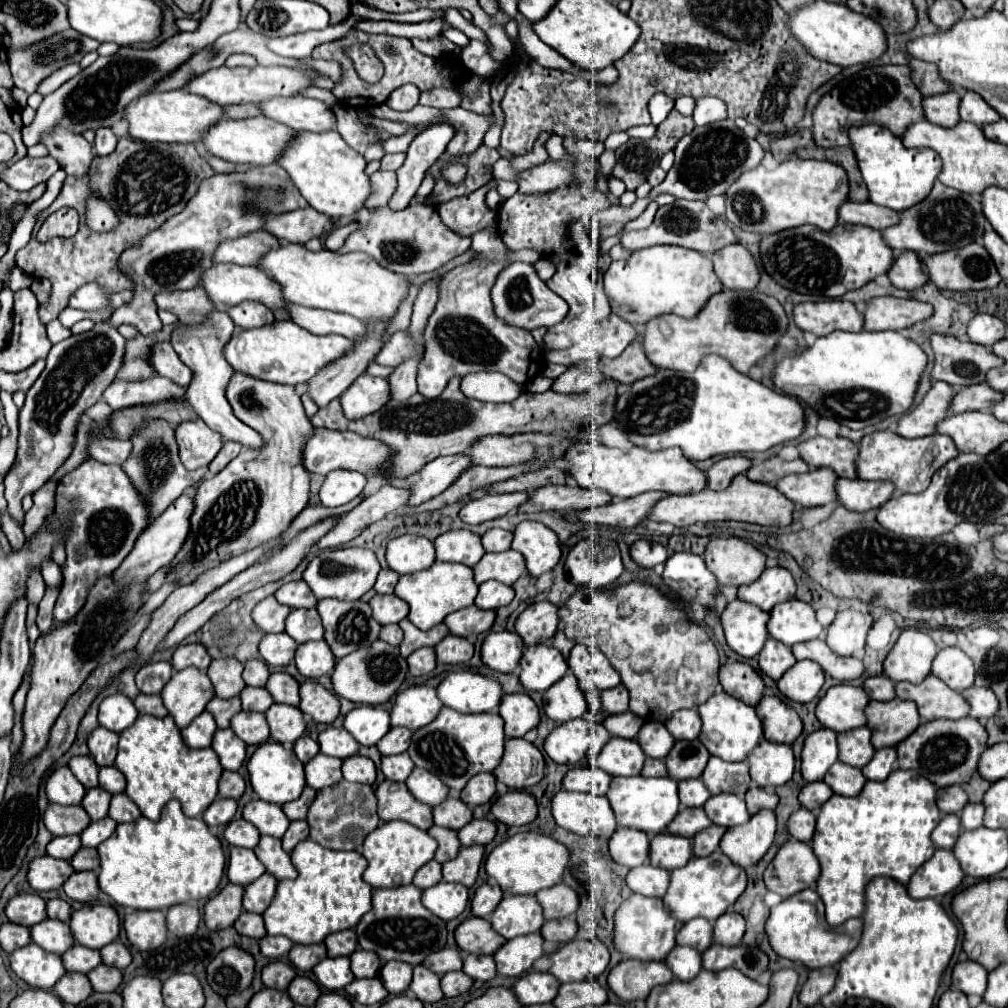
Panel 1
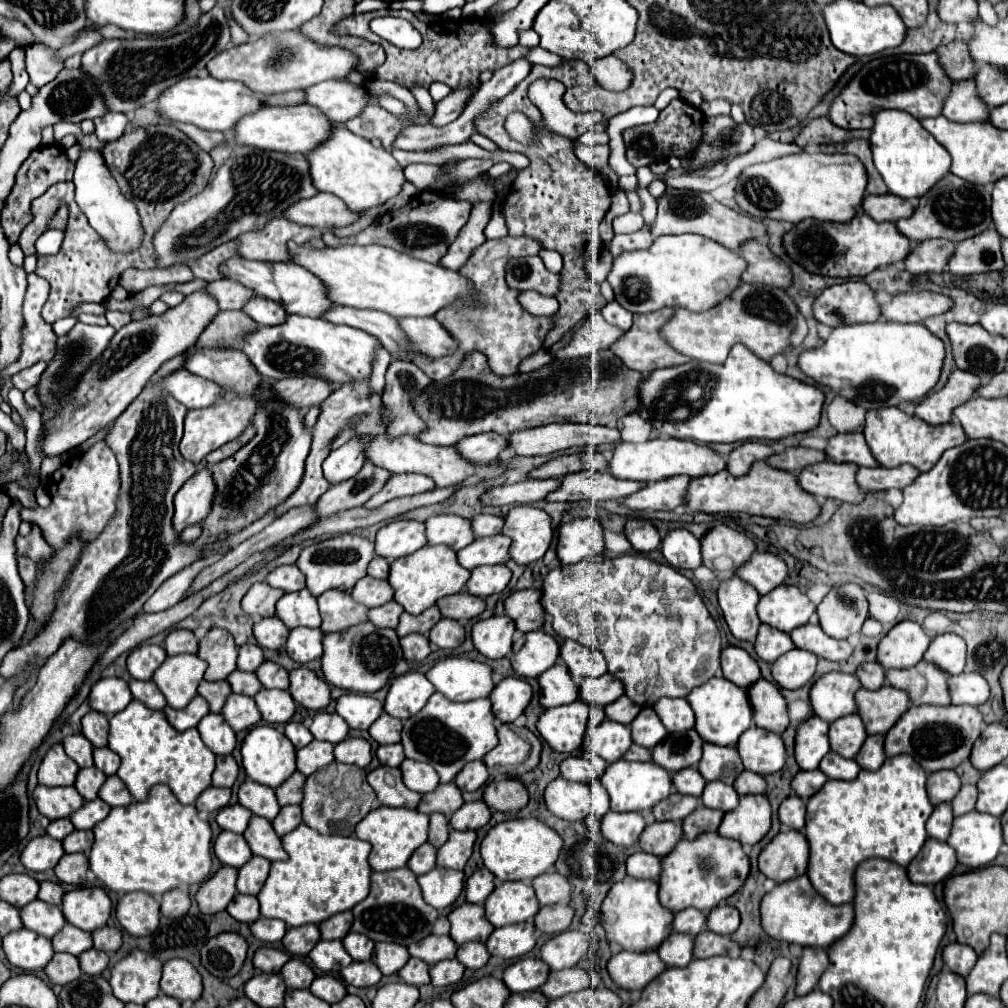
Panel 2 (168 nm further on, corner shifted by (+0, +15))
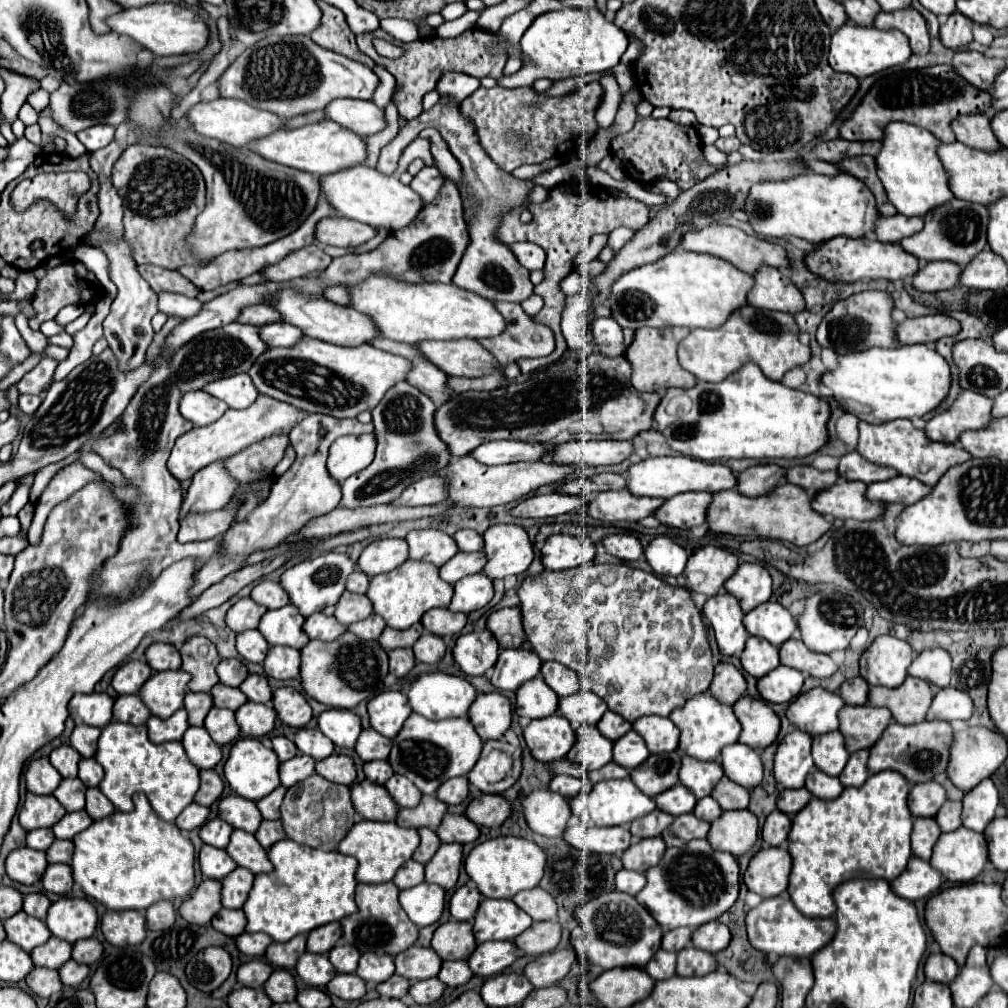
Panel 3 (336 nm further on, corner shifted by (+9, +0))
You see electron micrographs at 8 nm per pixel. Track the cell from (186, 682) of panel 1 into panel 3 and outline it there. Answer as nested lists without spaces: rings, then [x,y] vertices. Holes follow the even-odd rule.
[[[182,669],[154,673],[152,679],[142,685],[140,697],[152,715],[168,719],[184,705],[184,695],[188,691],[190,679],[192,677]]]

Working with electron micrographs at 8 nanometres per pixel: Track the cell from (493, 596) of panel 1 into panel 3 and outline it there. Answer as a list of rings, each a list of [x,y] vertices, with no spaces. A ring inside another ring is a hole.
[[[470,575],[460,579],[454,585],[454,597],[452,603],[448,605],[450,611],[460,611],[460,613],[470,613],[476,609],[482,609],[484,605],[488,605],[494,597],[494,585],[492,581],[484,575]]]

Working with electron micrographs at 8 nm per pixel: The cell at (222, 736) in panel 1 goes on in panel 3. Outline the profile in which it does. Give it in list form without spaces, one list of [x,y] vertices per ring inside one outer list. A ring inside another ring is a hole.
[[[190,727],[182,737],[182,745],[198,769],[212,769],[222,759],[220,745],[212,741],[204,727]]]

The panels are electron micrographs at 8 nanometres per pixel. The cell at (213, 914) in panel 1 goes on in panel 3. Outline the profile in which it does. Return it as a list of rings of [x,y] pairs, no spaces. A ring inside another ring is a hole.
[[[216,879],[202,881],[196,891],[180,905],[180,915],[194,925],[208,925],[222,909],[222,883]]]

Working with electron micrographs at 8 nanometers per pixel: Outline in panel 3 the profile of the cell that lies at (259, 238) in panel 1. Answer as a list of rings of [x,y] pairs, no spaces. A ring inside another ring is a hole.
[[[312,243],[298,251],[288,253],[280,263],[262,267],[260,275],[264,275],[268,281],[292,281],[292,279],[304,277],[312,271],[326,269],[330,261],[332,259],[328,259],[328,255],[316,243]]]

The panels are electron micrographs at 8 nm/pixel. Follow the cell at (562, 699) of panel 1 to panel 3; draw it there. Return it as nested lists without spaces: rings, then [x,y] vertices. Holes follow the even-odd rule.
[[[534,677],[516,691],[516,713],[528,719],[540,719],[558,711],[558,695],[550,691],[542,677]]]

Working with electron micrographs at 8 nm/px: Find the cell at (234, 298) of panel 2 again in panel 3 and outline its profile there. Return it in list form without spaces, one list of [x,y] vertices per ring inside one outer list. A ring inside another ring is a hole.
[[[252,305],[252,307],[246,307],[236,317],[236,323],[248,323],[248,325],[256,325],[256,327],[266,325],[266,323],[274,323],[274,321],[280,321],[278,311],[274,311],[268,305]]]

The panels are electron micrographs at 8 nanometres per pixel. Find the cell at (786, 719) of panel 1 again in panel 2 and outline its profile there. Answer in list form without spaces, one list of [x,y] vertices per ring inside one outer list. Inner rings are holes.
[[[759,678],[749,690],[749,700],[753,706],[753,722],[755,726],[761,726],[763,730],[783,734],[789,726],[787,716],[787,702],[781,696],[779,688],[773,682],[767,682],[765,678]]]

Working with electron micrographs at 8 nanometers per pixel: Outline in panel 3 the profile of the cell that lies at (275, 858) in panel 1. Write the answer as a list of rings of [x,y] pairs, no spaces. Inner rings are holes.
[[[236,829],[230,837],[226,851],[240,867],[250,869],[254,875],[270,873],[274,869],[268,859],[266,849],[262,849],[262,845],[256,841],[256,837],[252,833]]]

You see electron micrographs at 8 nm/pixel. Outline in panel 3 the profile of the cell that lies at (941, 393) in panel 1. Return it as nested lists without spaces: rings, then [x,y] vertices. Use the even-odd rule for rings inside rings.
[[[962,391],[950,409],[936,413],[924,427],[924,433],[934,441],[956,443],[958,435],[966,429],[986,427],[990,417],[992,399],[974,391]]]

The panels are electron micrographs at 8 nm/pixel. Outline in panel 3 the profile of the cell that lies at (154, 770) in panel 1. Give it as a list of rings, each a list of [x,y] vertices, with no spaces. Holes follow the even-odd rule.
[[[110,721],[98,739],[98,751],[94,759],[104,767],[104,779],[100,791],[114,803],[118,811],[132,811],[132,795],[146,793],[154,811],[164,821],[174,821],[182,809],[186,809],[200,787],[198,767],[190,763],[180,741],[156,745],[148,739],[146,725],[130,725]]]

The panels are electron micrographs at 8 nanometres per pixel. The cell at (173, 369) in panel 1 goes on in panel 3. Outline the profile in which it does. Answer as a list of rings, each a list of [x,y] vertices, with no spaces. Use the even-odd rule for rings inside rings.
[[[238,373],[238,375],[230,375],[230,377],[216,379],[212,383],[206,383],[202,387],[202,391],[224,401],[230,409],[246,409],[258,397],[256,387],[254,387],[250,375],[246,375],[246,373]]]

